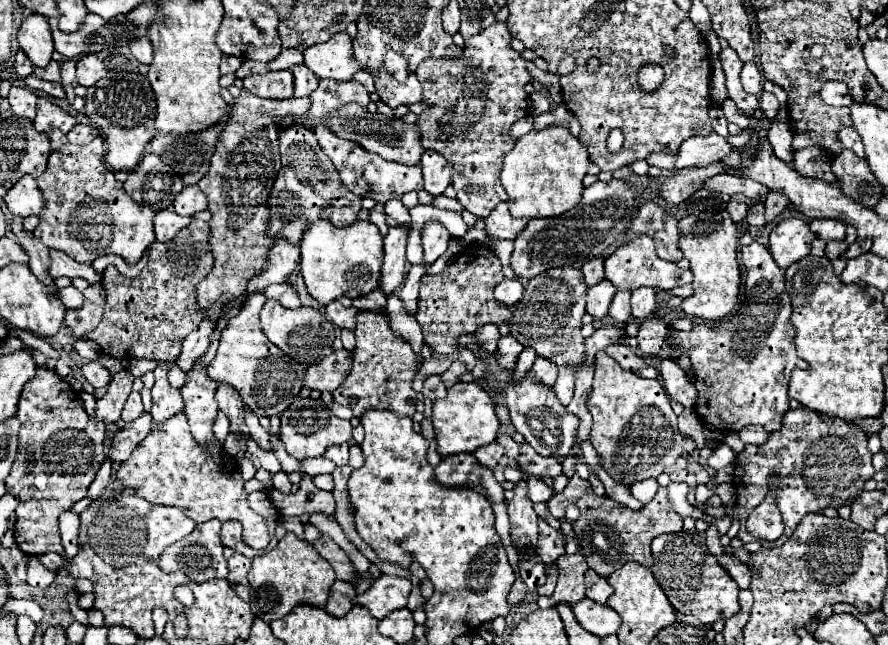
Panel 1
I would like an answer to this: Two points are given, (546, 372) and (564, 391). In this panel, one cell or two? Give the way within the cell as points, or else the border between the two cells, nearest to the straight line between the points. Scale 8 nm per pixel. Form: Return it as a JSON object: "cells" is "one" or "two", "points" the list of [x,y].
{"cells":"two","points":[[552,388],[553,385],[555,385],[555,381],[557,380],[558,366]]}

